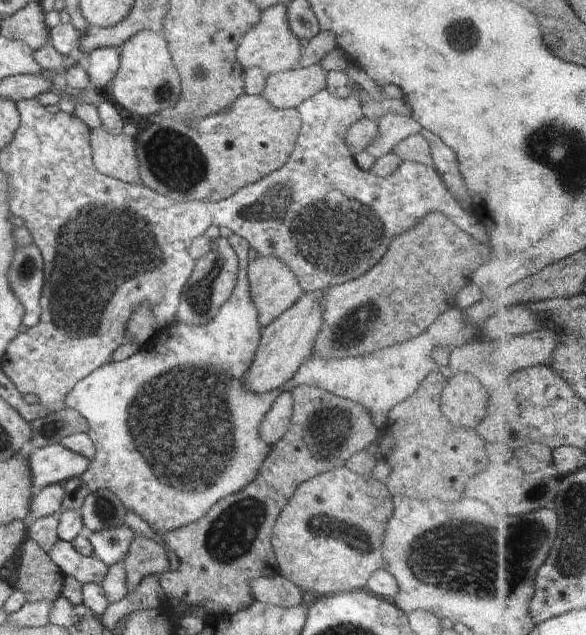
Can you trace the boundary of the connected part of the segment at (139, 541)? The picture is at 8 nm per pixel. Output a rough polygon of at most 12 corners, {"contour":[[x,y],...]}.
{"contour":[[134,536],[121,562],[129,593],[147,575],[169,572],[166,549]]}

